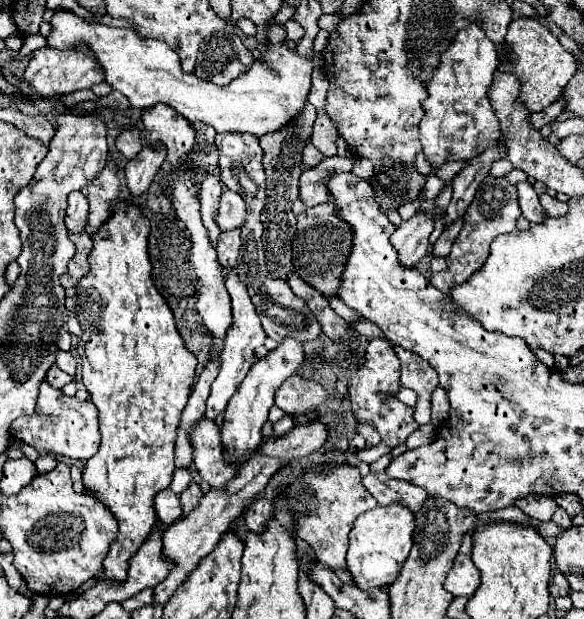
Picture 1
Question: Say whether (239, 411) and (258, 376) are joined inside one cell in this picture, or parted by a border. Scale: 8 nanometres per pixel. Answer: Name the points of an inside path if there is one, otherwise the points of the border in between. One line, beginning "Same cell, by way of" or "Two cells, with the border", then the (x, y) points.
Same cell, by way of (243, 401)

